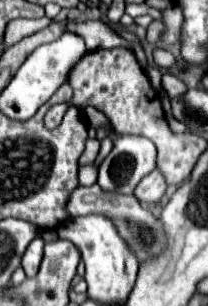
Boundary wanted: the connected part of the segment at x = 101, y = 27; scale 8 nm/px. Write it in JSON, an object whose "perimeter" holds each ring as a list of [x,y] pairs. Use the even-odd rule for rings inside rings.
{"perimeter":[[[79,20],[79,22],[73,24],[73,32],[77,32],[85,40],[87,50],[99,50],[99,48],[127,48],[127,50],[133,50],[133,44],[125,42],[103,20]]]}

